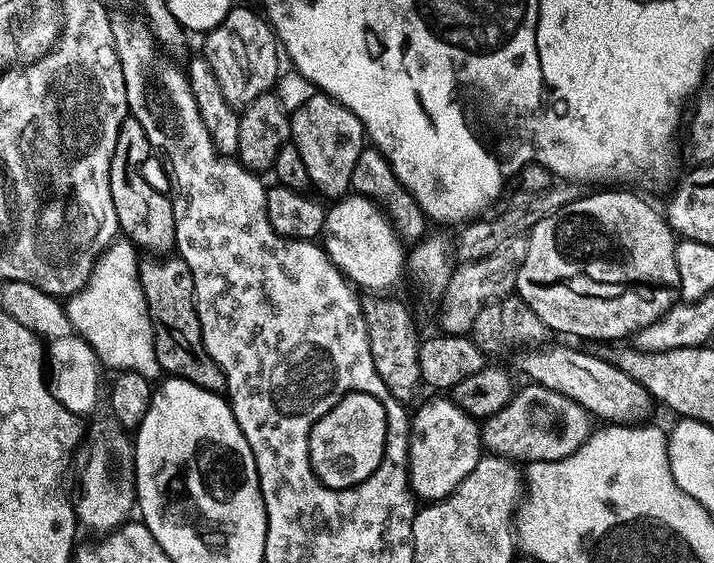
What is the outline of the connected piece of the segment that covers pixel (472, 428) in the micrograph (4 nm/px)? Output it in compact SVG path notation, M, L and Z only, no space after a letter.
M451 398L428 400L417 412L413 411L408 425L408 483L421 501L444 500L478 466L482 455L482 428L478 420L468 416Z

